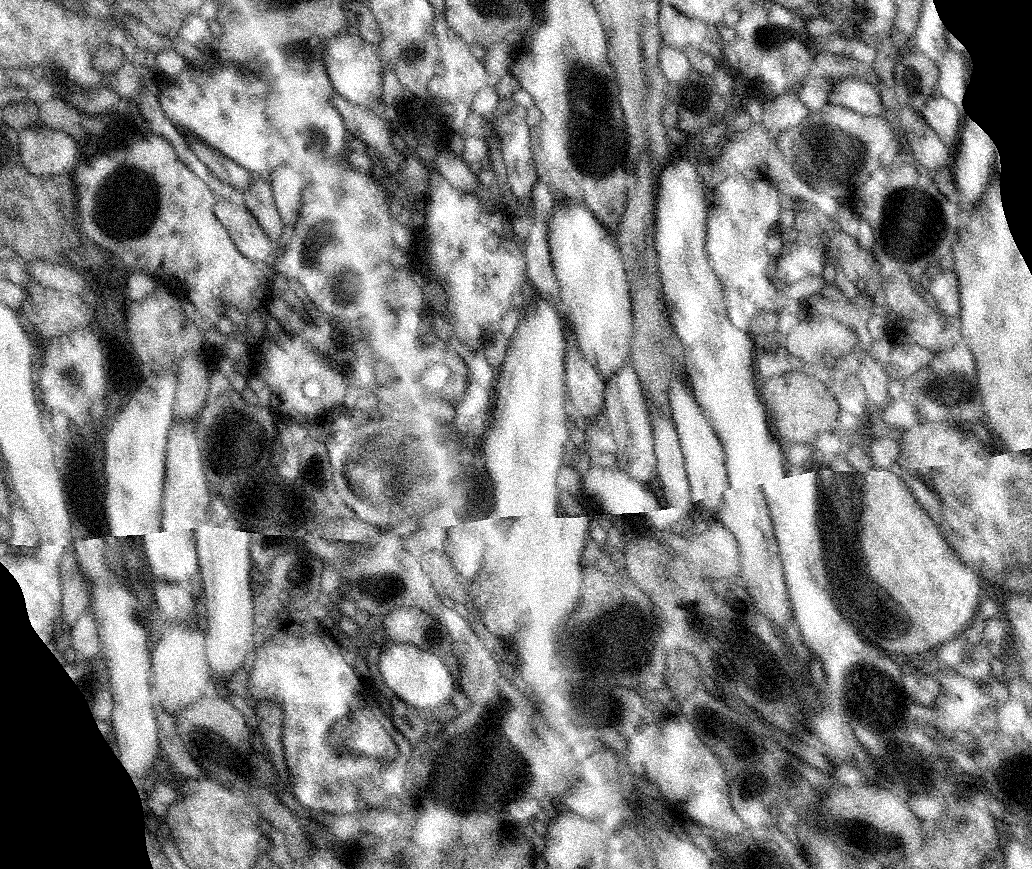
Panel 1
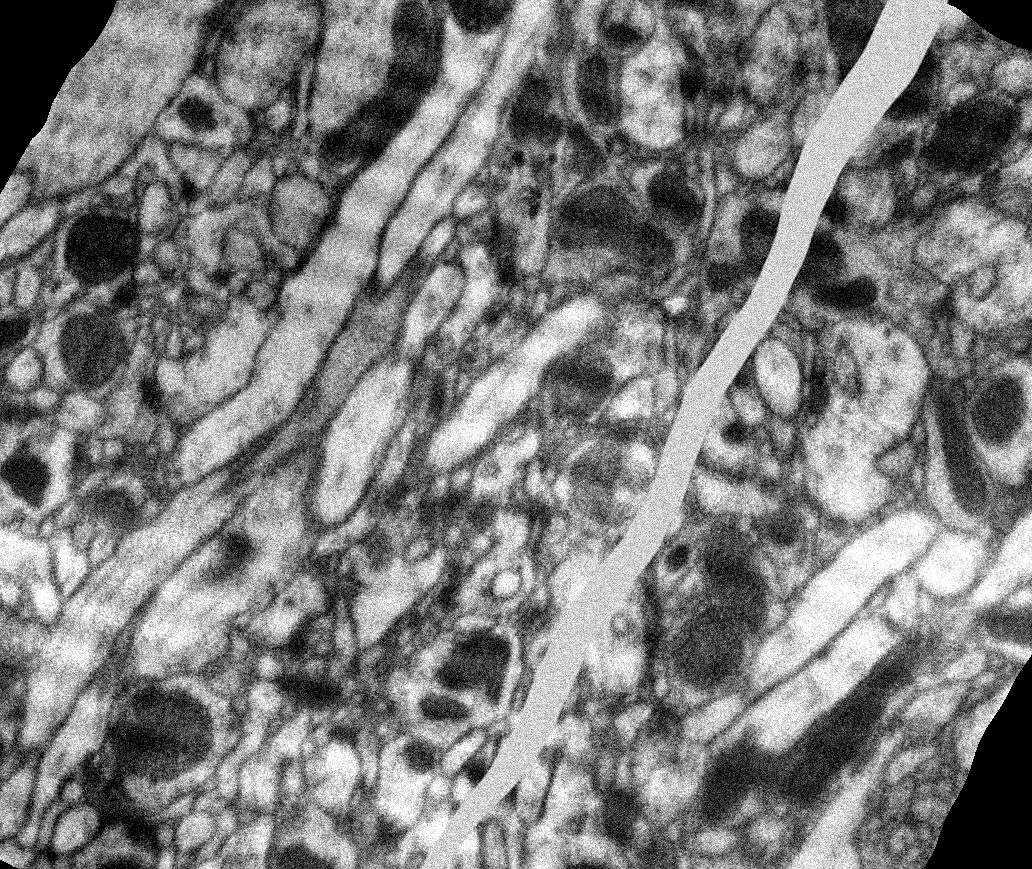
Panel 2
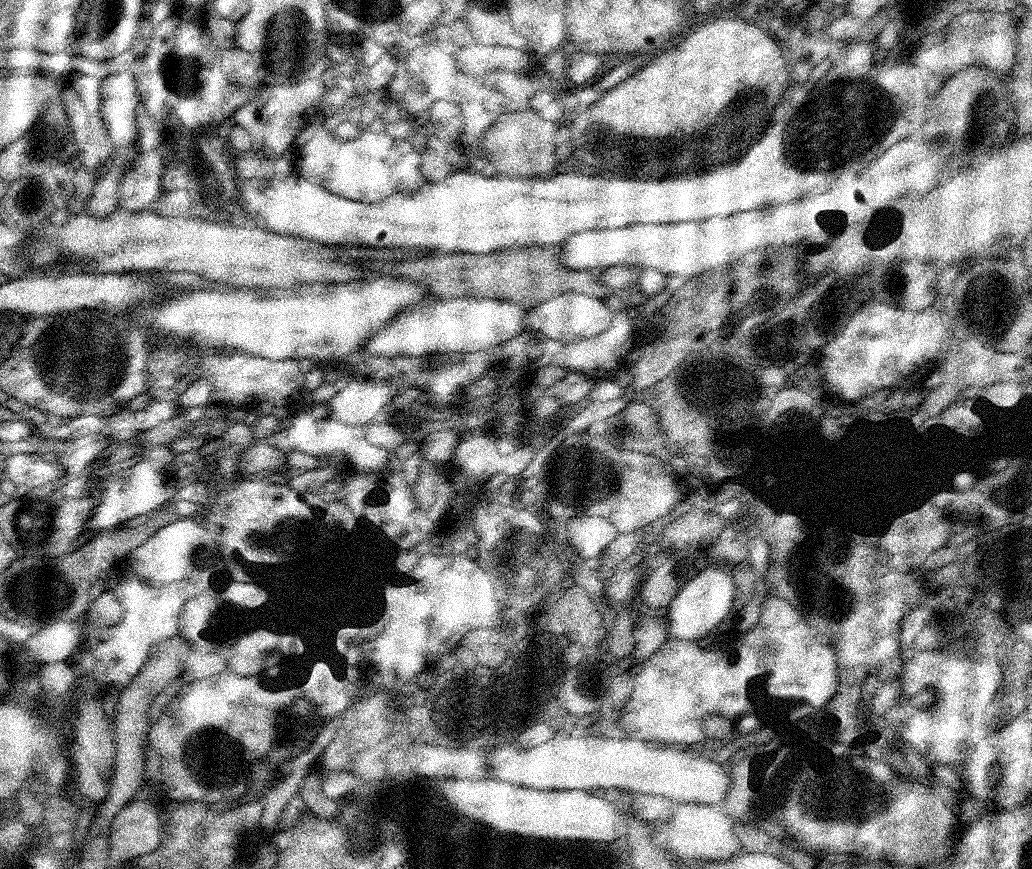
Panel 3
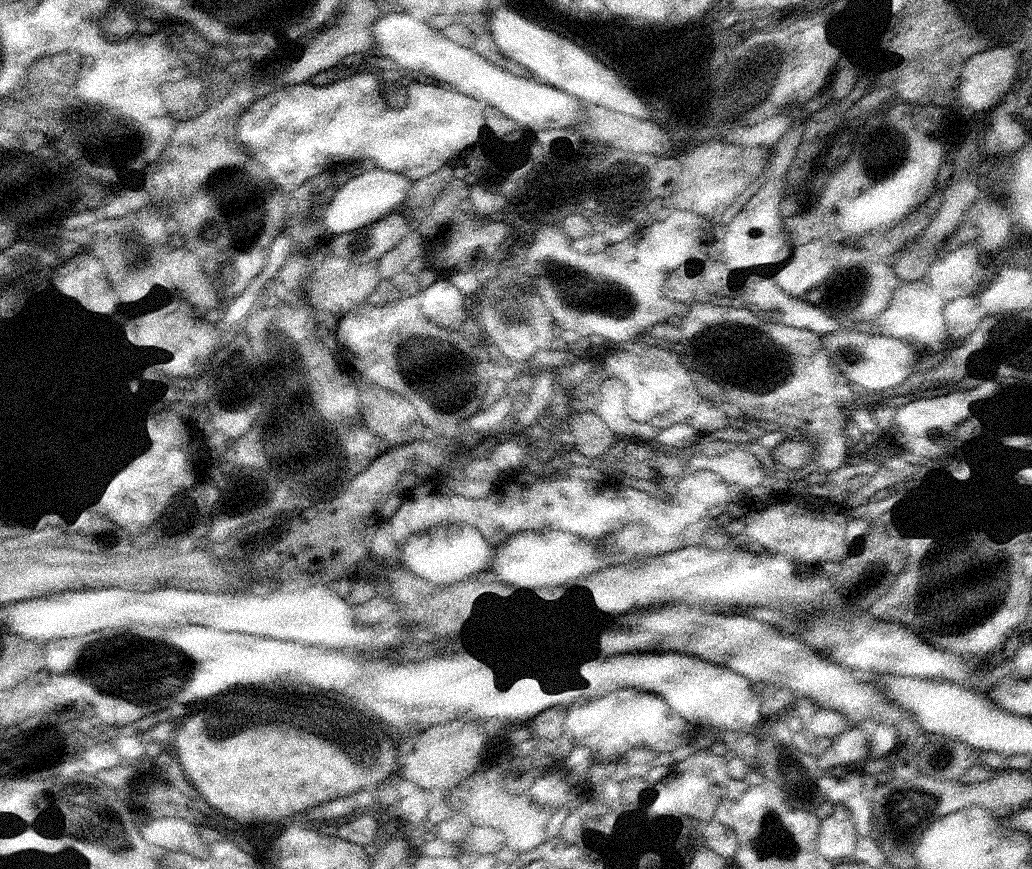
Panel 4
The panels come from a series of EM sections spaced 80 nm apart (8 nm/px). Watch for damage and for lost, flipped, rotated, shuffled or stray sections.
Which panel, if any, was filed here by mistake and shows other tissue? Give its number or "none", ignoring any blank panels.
none

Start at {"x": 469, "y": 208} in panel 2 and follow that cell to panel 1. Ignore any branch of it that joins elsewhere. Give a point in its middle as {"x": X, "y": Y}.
{"x": 713, "y": 552}

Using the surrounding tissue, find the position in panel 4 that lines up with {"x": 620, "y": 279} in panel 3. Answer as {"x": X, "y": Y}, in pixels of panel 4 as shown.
{"x": 391, "y": 597}

